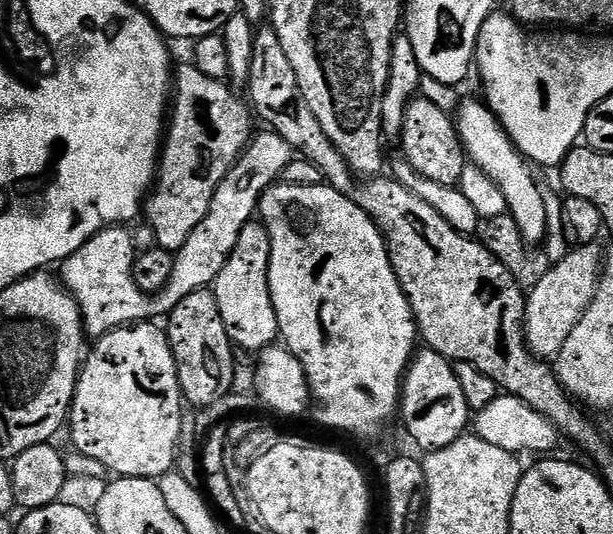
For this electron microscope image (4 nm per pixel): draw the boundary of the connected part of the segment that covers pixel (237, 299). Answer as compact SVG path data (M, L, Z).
M252 220L245 224L245 228L241 228L241 237L237 240L237 248L233 248L233 256L225 260L225 268L221 268L217 280L213 283L217 308L221 308L225 332L229 332L232 343L240 351L243 349L262 352L280 341L277 312L273 308L269 292L270 255L269 232L262 221Z

